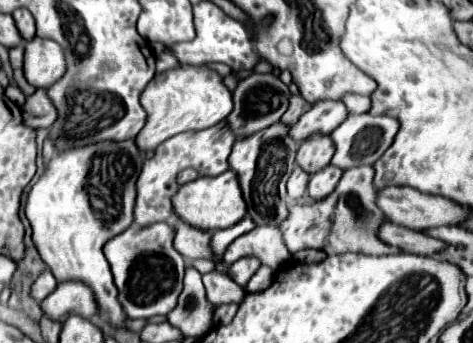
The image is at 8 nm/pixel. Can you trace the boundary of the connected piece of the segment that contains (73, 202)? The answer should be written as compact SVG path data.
M102 141L96 145L88 145L84 149L70 149L58 153L46 167L44 177L32 187L28 203L26 203L26 217L34 229L32 239L42 257L48 265L52 275L58 283L64 281L80 281L84 285L92 285L92 293L100 313L106 313L106 321L112 327L126 327L126 313L118 301L118 289L112 281L110 265L102 253L102 247L122 231L126 231L134 221L134 201L136 201L136 179L140 175L142 161L140 149L134 141Z

